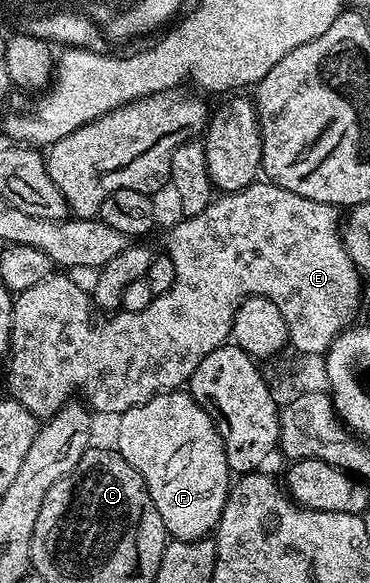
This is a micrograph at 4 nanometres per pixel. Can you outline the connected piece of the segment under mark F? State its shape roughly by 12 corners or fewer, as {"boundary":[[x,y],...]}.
{"boundary":[[185,390],[117,416],[171,540],[205,539],[232,472]]}

